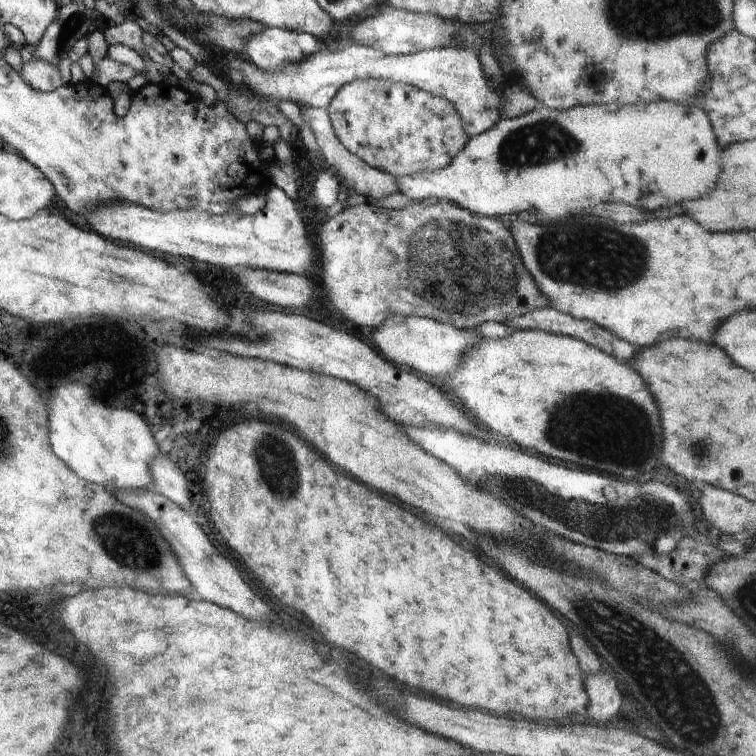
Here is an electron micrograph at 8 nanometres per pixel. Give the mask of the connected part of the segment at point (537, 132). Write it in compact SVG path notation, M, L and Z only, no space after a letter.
M652 102L648 108L642 108L636 112L636 106L628 104L604 104L604 106L576 106L569 109L551 109L542 104L536 106L532 111L515 117L500 119L491 129L479 135L469 137L464 148L452 159L452 162L439 171L422 171L410 176L396 177L399 191L404 193L410 200L421 201L423 198L438 198L447 200L462 208L472 211L475 215L485 217L508 216L516 212L532 212L541 222L555 223L562 218L569 218L578 212L588 212L592 206L604 202L616 202L630 204L630 206L644 206L648 211L657 208L666 208L674 204L682 204L684 201L695 201L703 198L711 191L716 191L722 177L721 172L722 149L717 143L716 135L713 133L711 119L698 105L687 105L676 102Z

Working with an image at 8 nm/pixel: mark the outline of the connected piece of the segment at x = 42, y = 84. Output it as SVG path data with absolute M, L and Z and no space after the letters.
M36 59L23 62L17 71L24 82L36 90L49 93L62 86L62 81L60 81L62 76L58 65Z

